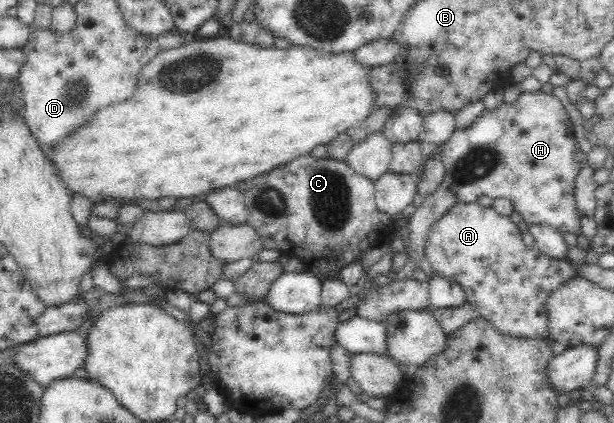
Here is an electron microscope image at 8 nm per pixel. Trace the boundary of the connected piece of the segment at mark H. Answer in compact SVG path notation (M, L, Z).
M537 91L536 93L528 93L523 92L520 97L513 104L507 104L505 101L499 105L498 109L495 111L485 110L484 113L475 121L475 124L471 125L471 127L467 127L467 129L455 129L451 134L451 137L442 144L442 149L440 152L440 160L443 162L443 166L445 166L445 177L443 179L443 183L439 185L437 191L430 193L426 196L424 202L419 206L416 206L416 211L413 215L410 215L408 218L408 240L406 241L406 252L408 255L408 259L419 262L425 256L426 250L426 239L431 229L431 226L447 211L450 210L453 205L456 203L469 203L476 202L481 195L488 195L489 197L495 198L507 198L511 200L513 204L513 209L517 213L519 213L523 217L523 221L525 223L532 224L547 224L551 226L553 229L559 230L561 233L571 232L575 235L579 235L581 233L581 214L576 206L574 190L575 190L575 179L577 175L579 175L579 171L581 171L581 167L583 165L587 165L587 156L581 150L575 147L575 141L573 139L569 139L569 137L573 137L573 126L572 121L569 118L569 113L565 110L565 107L562 105L561 101L553 94L547 95L547 93L542 93L541 91Z

